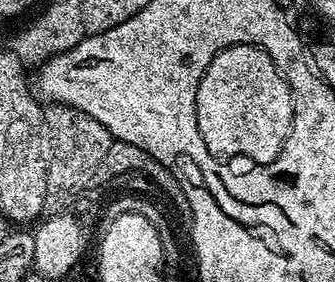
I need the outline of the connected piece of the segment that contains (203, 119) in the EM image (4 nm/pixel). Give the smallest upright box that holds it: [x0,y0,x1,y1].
[196,44,294,166]

